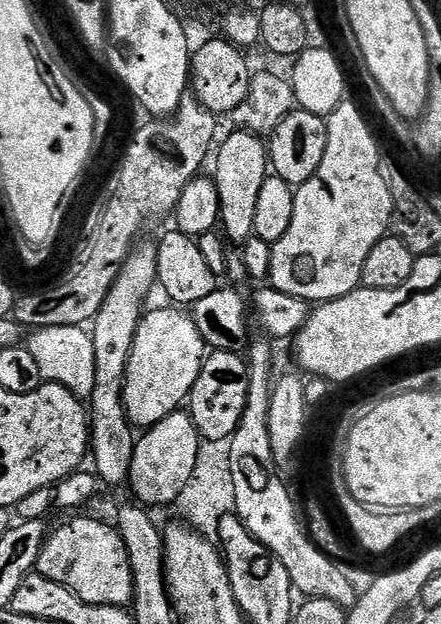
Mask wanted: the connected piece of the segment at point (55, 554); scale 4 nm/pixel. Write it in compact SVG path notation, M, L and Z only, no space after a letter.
M73 518L50 533L41 546L36 573L63 584L79 600L100 606L128 607L133 601L133 573L121 533L93 518Z

